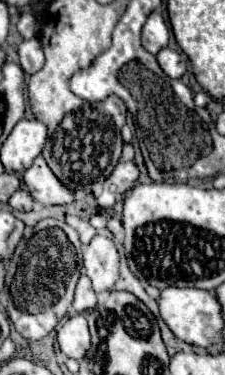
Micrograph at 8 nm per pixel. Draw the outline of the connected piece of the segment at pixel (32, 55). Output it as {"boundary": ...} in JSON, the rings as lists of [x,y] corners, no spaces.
{"boundary":[[[37,37],[35,39],[29,39],[29,41],[21,41],[19,47],[17,47],[17,55],[19,55],[21,69],[27,75],[37,73],[43,67],[43,63],[45,63],[43,49],[41,49],[41,43],[39,43]]]}

